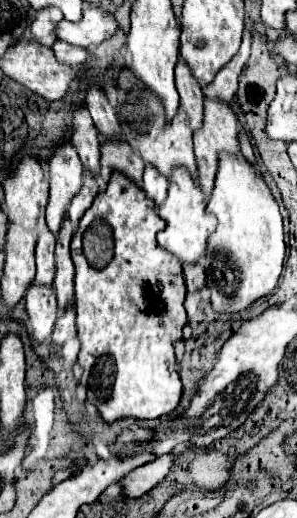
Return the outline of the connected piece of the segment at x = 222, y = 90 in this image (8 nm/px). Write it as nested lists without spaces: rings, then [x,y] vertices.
[[[247,28],[247,30],[243,32],[243,42],[241,42],[239,52],[229,60],[229,64],[225,64],[225,66],[217,72],[215,80],[213,80],[209,86],[203,88],[205,96],[209,96],[209,98],[219,98],[219,100],[229,102],[229,100],[235,96],[235,92],[237,92],[237,78],[239,78],[239,74],[241,74],[245,62],[249,60],[249,54],[251,54],[251,30]]]

